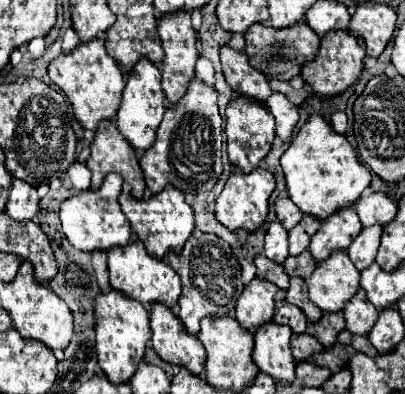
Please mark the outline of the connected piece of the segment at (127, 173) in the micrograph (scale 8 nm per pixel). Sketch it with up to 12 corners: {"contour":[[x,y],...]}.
{"contour":[[102,121],[90,145],[86,167],[90,189],[100,189],[108,173],[146,193],[136,151],[112,121]]}

